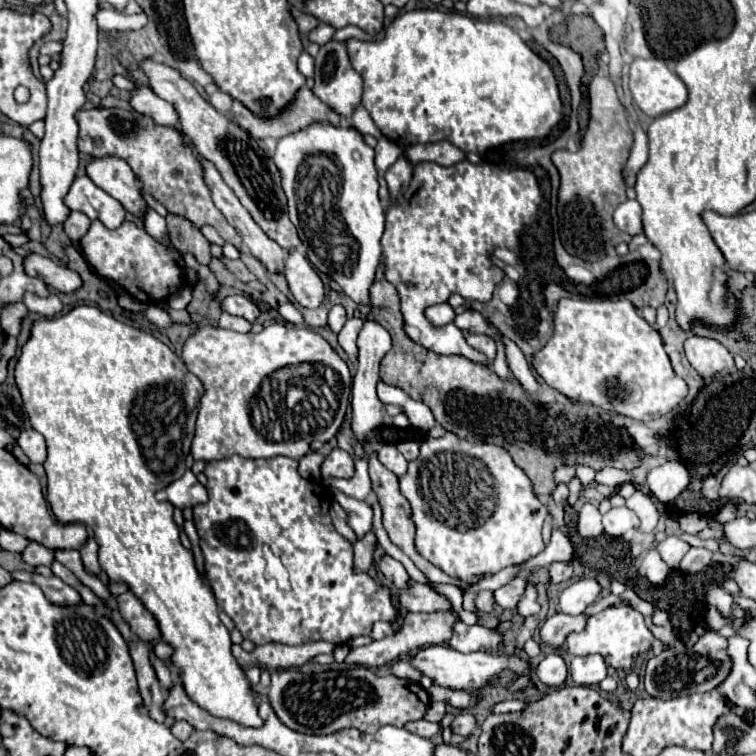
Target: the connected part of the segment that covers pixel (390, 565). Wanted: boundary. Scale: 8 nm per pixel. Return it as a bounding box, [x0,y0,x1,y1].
[376,554,408,588]

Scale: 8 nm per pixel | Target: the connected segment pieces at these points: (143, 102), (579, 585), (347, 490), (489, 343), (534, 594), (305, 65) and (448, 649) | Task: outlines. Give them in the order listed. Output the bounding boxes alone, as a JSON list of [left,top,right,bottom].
[[130,82,194,150],[560,576,602,614],[332,460,370,498],[464,332,496,360],[516,580,540,618],[298,52,314,78],[410,646,530,690]]

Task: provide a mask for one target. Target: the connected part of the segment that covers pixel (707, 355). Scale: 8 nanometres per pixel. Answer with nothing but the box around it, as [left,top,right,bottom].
[684,336,734,378]

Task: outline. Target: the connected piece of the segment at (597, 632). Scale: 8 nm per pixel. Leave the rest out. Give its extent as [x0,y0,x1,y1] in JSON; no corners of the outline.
[566,606,654,670]

